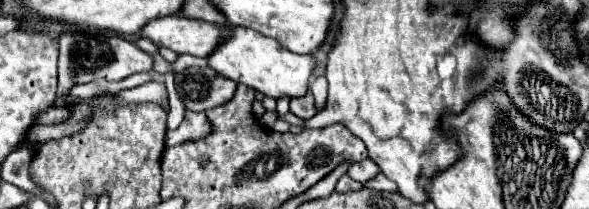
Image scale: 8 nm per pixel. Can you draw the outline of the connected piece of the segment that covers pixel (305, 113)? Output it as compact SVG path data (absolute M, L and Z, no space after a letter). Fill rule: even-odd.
M308 92L306 98L298 98L298 102L290 102L290 112L296 114L298 118L302 118L302 120L312 118L312 116L316 114L312 100L314 100L314 98L310 98L310 92Z

